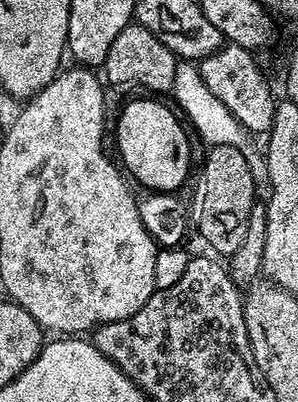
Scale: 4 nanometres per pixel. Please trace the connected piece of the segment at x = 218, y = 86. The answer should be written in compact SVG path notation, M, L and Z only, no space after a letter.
M228 42L221 45L210 56L199 59L198 67L206 87L226 106L239 125L252 134L267 135L272 129L277 99L272 98L272 90L256 63L257 55L238 44Z

